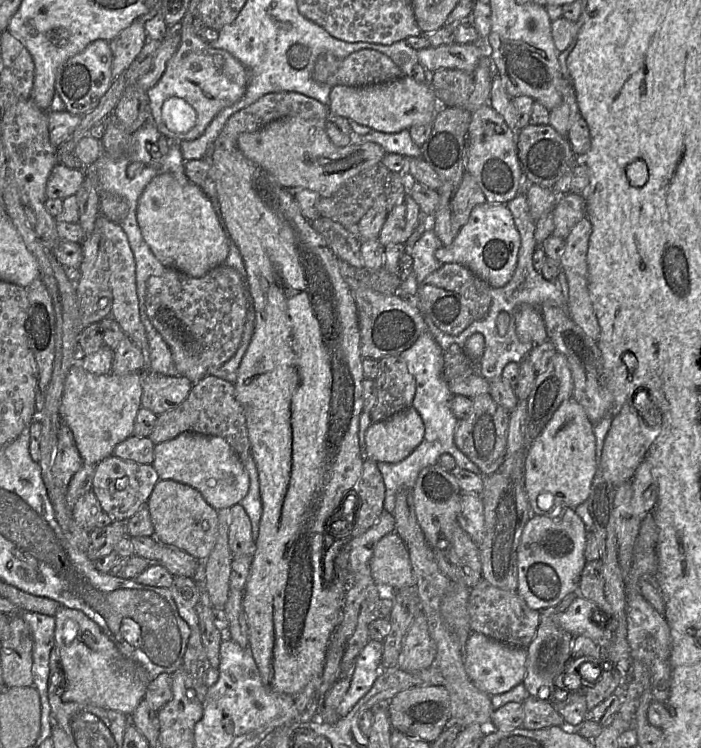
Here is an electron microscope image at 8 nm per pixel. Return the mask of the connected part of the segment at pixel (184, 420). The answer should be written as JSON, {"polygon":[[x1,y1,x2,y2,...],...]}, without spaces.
{"polygon":[[212,375,193,383,187,398,180,405,157,416,155,426,148,437,154,444,159,444,187,431,224,438,238,455,251,480,247,468,250,442,246,419,242,405,235,396,234,383]]}

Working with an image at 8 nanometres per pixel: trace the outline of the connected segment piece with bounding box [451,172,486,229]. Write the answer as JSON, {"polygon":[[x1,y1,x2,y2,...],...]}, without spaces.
{"polygon":[[467,172,464,173,462,181,451,200,452,218,455,225,460,229,464,226,471,211,479,204,485,203,485,196,475,181]]}

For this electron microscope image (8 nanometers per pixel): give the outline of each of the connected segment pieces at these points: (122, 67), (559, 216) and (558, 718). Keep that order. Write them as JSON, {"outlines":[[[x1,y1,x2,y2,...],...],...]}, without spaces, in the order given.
{"outlines":[[[134,21,109,41,112,52,112,79,116,79,127,70,147,40,148,36,144,24]],[[575,193,560,195,552,210,554,229,552,235,566,239,571,229,586,217,583,196]],[[529,696,522,702,524,720,522,727,528,730,538,730,551,726,562,727,565,721,549,700,541,700]]]}

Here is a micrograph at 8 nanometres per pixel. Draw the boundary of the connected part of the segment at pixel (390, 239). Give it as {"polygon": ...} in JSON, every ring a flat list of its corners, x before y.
{"polygon":[[406,193,402,200,389,211,379,233,378,240,384,246,405,243,421,219,418,204]]}

